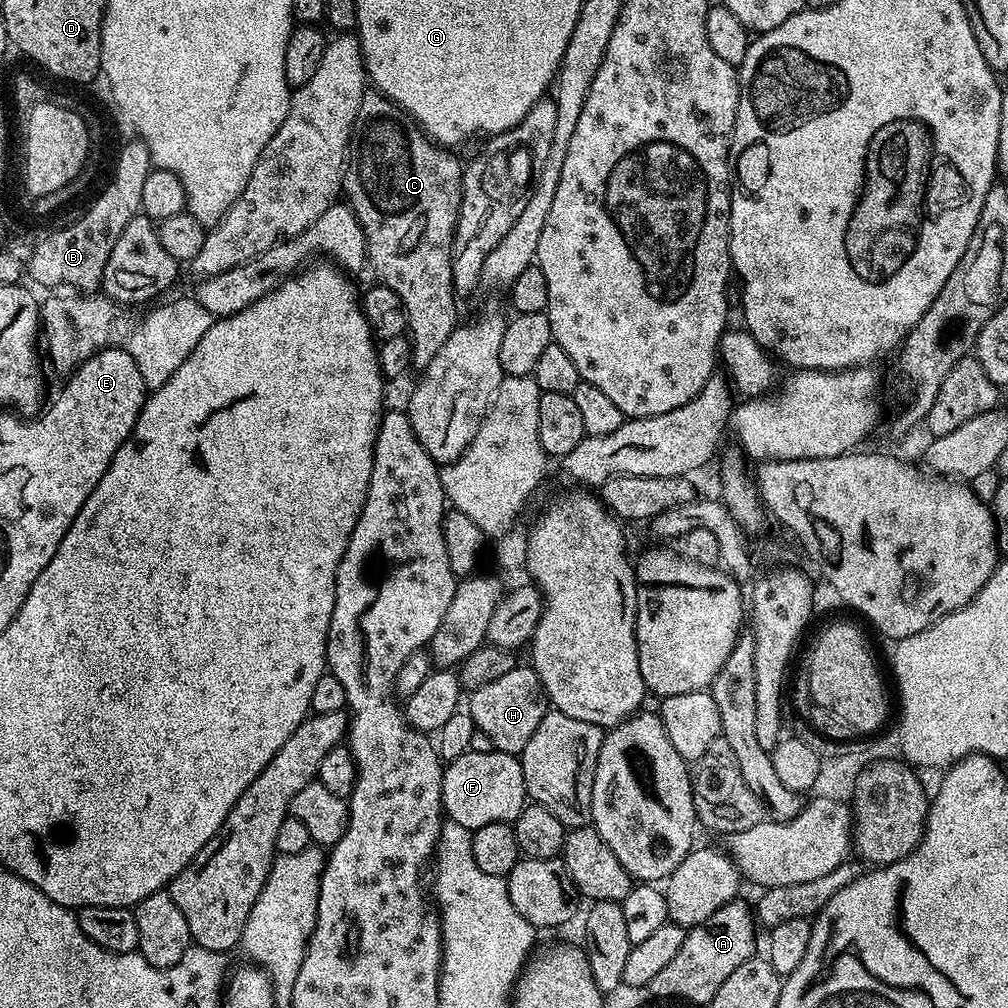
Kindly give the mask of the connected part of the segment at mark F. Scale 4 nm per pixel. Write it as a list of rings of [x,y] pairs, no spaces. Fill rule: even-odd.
[[[471,750],[451,761],[442,778],[444,815],[451,823],[470,830],[490,826],[490,822],[514,822],[523,810],[528,791],[522,778],[519,759],[510,752],[478,754]]]

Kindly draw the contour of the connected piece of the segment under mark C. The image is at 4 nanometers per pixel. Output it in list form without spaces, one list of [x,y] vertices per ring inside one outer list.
[[[375,90],[365,91],[362,102],[358,106],[358,114],[356,121],[352,127],[352,142],[348,150],[348,158],[344,169],[344,187],[343,195],[346,197],[347,203],[350,205],[356,217],[360,220],[360,224],[364,228],[364,237],[368,243],[368,259],[367,263],[372,264],[372,268],[376,271],[375,279],[379,283],[385,284],[390,290],[394,290],[394,294],[398,294],[400,306],[406,310],[408,315],[407,337],[412,342],[412,362],[417,369],[423,370],[428,363],[434,358],[434,354],[438,354],[438,350],[442,350],[442,346],[446,342],[446,338],[450,338],[450,334],[458,327],[458,319],[456,320],[456,303],[458,297],[454,286],[452,285],[452,243],[454,242],[454,234],[456,233],[456,223],[458,222],[458,214],[460,213],[460,203],[462,202],[462,186],[464,185],[464,168],[462,160],[455,156],[455,151],[445,150],[443,147],[437,146],[424,129],[412,119],[408,113],[402,111],[396,103],[390,98],[386,98],[380,92]]]

